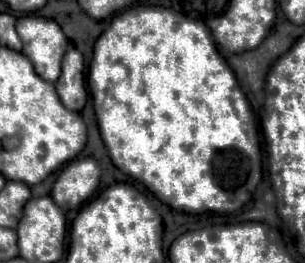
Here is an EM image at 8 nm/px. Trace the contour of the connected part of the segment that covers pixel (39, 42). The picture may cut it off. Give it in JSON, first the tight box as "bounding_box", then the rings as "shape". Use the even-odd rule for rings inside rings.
{"bounding_box":[17,16,67,82],"shape":[[[23,16],[17,20],[19,38],[23,38],[23,54],[35,66],[35,72],[49,82],[57,82],[61,60],[67,52],[67,38],[61,28],[47,18]]]}

